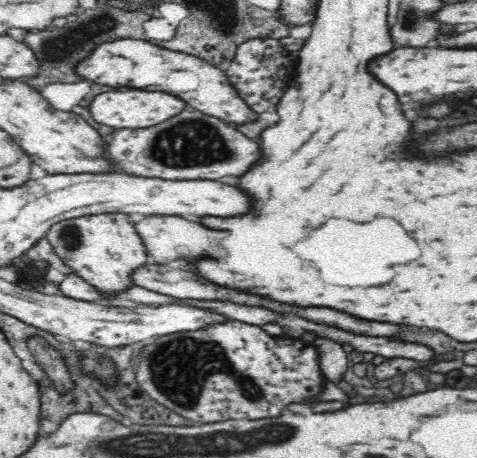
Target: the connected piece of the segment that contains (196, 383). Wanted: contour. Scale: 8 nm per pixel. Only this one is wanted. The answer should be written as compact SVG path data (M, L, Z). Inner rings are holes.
M236 320L232 324L212 324L200 332L176 332L170 336L152 338L144 346L146 348L142 350L142 360L134 374L142 390L146 390L152 400L198 424L224 422L230 418L258 420L280 416L288 404L302 402L304 398L314 398L326 380L320 366L322 356L318 356L318 348L304 344L302 340L274 338L260 326L242 324Z

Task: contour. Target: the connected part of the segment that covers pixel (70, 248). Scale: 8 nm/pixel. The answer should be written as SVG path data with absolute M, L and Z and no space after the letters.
M102 214L102 216L84 216L80 220L68 220L68 222L62 222L62 224L56 224L48 234L46 238L50 240L52 248L56 250L56 254L60 256L62 264L68 266L68 270L76 276L80 276L88 286L92 286L100 298L98 300L92 300L92 304L102 304L102 306L128 306L124 300L124 294L130 292L136 284L136 278L138 276L136 272L144 266L148 266L148 256L146 256L146 244L142 240L142 236L138 234L136 230L136 224L132 222L130 216L126 214Z

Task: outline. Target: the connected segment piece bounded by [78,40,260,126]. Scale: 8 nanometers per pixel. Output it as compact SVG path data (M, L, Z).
M116 40L112 44L102 44L92 52L84 64L78 66L78 74L86 80L92 80L102 86L130 86L130 90L160 90L174 96L180 96L186 104L194 106L192 110L200 110L212 118L224 120L228 124L250 124L260 118L258 112L240 96L228 74L216 68L212 62L200 60L198 56L170 52L158 46L152 46L150 40Z

